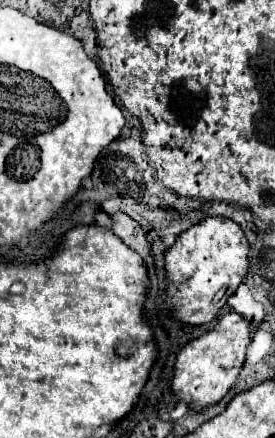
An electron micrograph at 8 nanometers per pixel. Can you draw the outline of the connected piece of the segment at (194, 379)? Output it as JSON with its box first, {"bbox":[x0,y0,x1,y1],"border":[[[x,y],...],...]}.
{"bbox":[172,312,258,406],"border":[[[230,312],[224,314],[214,330],[202,334],[200,338],[190,340],[176,356],[174,364],[174,378],[172,378],[172,392],[176,400],[186,402],[188,406],[212,406],[220,402],[232,384],[238,380],[244,358],[246,358],[246,348],[252,342],[254,334],[258,328],[254,328],[248,320],[244,320],[240,314]]]}

